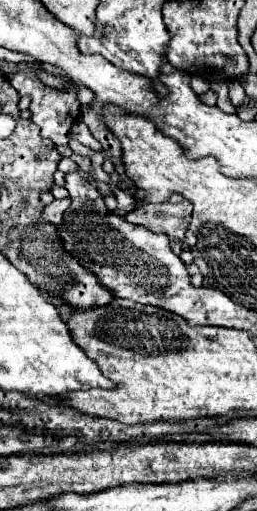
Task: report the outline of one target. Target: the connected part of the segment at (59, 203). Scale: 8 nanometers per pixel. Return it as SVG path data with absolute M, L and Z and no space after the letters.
M55 199L53 203L45 205L43 211L41 211L41 219L45 223L51 223L51 225L59 225L61 219L63 219L63 213L65 209L71 205L71 199Z

